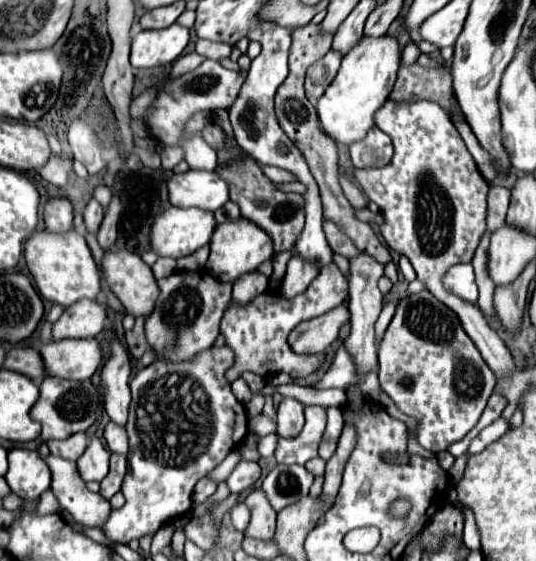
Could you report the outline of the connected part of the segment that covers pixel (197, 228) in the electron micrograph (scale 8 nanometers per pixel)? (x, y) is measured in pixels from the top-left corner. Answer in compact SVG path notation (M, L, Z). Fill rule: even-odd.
M168 207L166 211L162 211L154 225L152 225L152 235L150 235L150 243L152 249L162 255L162 257L186 257L192 255L194 251L202 249L204 245L210 243L214 229L216 229L216 219L212 211L204 211L198 207L190 207L190 209L180 209L180 207Z

